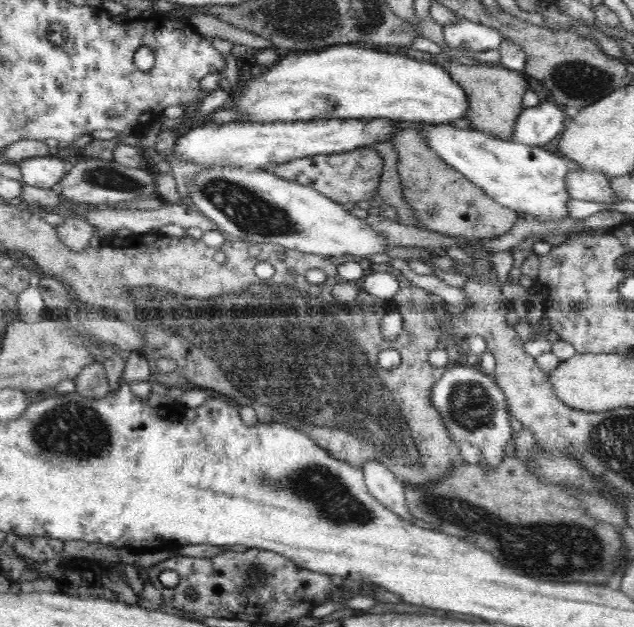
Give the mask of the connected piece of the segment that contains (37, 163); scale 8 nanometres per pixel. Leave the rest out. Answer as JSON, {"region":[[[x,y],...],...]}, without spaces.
{"region":[[[58,153],[30,158],[18,163],[22,184],[42,189],[55,190],[63,177],[66,177],[69,168]]]}

